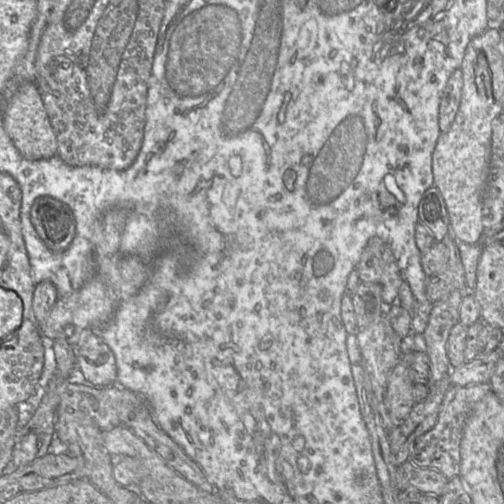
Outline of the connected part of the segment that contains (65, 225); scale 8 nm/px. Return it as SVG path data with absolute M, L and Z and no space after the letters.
M39 198L32 209L32 220L40 238L54 252L64 252L76 235L73 211L55 198Z

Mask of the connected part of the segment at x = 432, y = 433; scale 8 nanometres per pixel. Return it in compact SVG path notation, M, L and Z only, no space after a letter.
M484 383L467 386L452 385L443 398L435 426L415 440L408 461L421 468L439 471L448 480L459 476L461 460L460 442L465 420L474 405L489 391L489 385Z

